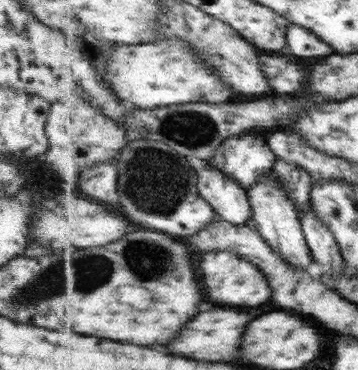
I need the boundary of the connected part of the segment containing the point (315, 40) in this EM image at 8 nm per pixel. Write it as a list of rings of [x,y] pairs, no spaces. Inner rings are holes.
[[[291,24],[287,31],[290,57],[327,57],[335,53],[334,48],[322,41],[315,33],[301,25]]]

